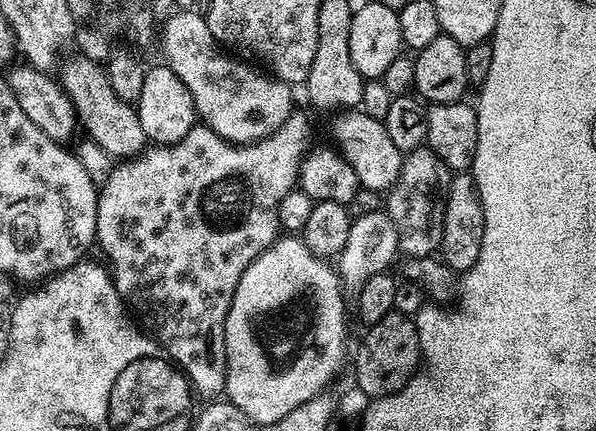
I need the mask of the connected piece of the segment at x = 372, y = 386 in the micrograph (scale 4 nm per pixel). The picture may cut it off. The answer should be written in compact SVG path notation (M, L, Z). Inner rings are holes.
M393 310L380 321L369 324L365 330L366 336L358 347L358 360L354 363L353 382L371 400L382 399L404 389L404 385L408 385L408 381L419 370L422 350L418 325L411 316Z

